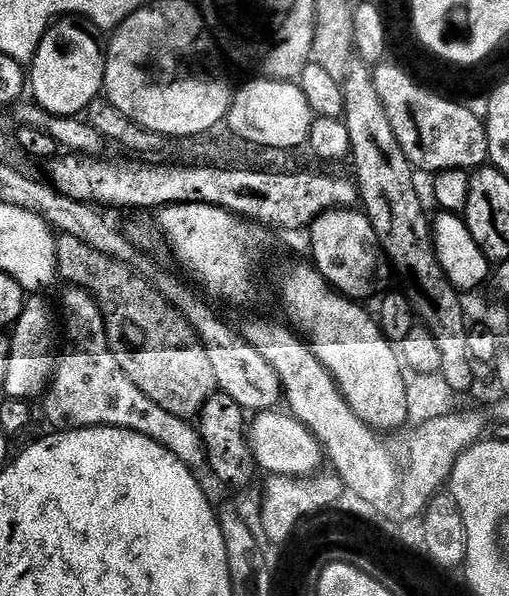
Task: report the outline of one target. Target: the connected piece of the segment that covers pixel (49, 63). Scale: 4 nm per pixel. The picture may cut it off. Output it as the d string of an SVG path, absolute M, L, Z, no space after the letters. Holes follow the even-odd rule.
M58 20L51 25L50 29L47 30L46 34L42 38L42 43L38 46L38 51L34 54L34 61L29 63L28 66L28 90L32 95L34 93L33 101L40 108L44 108L49 114L55 114L56 116L60 116L61 118L73 118L75 116L81 115L83 112L86 112L94 102L99 101L100 95L96 93L94 90L76 90L76 88L96 88L96 86L102 86L100 84L96 84L98 82L98 78L106 78L106 56L104 53L103 43L98 43L96 39L93 38L92 35L89 34L88 31L85 30L87 27L85 25L79 24L74 20ZM68 64L74 64L74 66L78 66L78 68L74 68L74 72L70 72L68 70Z

